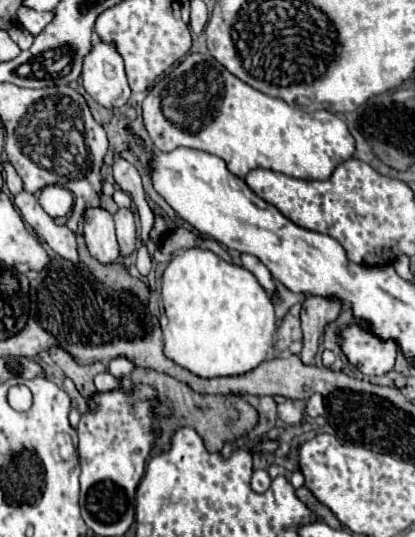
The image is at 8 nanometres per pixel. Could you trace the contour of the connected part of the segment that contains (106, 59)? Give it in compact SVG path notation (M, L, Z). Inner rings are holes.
M95 40L91 52L83 58L81 78L87 94L101 106L119 108L131 96L123 70L123 58L115 52L115 44Z

